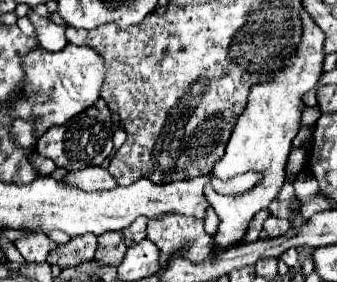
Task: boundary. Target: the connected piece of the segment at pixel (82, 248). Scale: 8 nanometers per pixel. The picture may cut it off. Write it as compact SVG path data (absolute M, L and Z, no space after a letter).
M84 234L84 236L72 238L66 244L58 244L56 250L48 254L48 262L58 264L58 266L76 266L86 260L92 260L98 248L96 240L98 238L94 234Z

